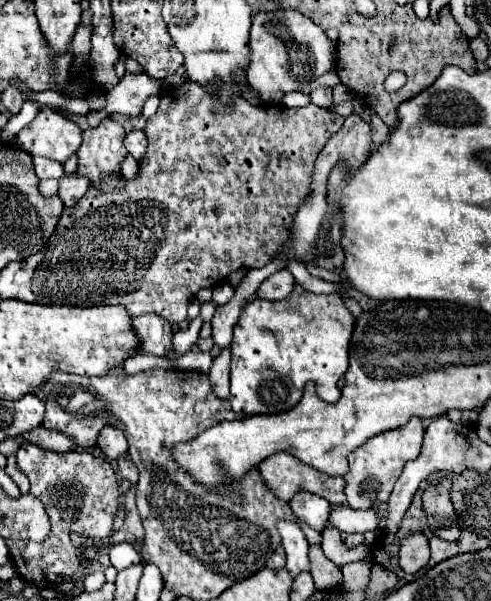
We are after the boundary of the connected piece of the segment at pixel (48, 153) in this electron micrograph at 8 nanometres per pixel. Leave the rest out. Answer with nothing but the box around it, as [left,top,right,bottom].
[16,108,82,164]

